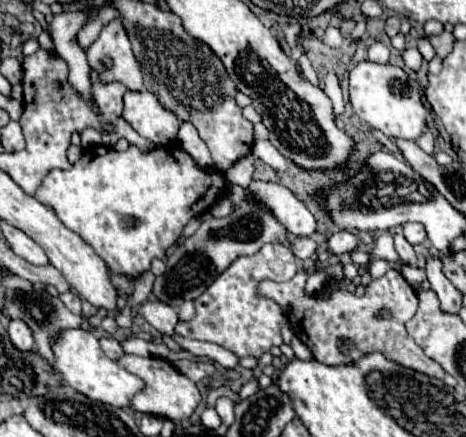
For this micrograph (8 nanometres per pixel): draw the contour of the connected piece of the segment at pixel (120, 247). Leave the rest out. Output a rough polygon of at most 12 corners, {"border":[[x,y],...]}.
{"border":[[89,147],[35,199],[117,275],[223,195],[179,147]]}

